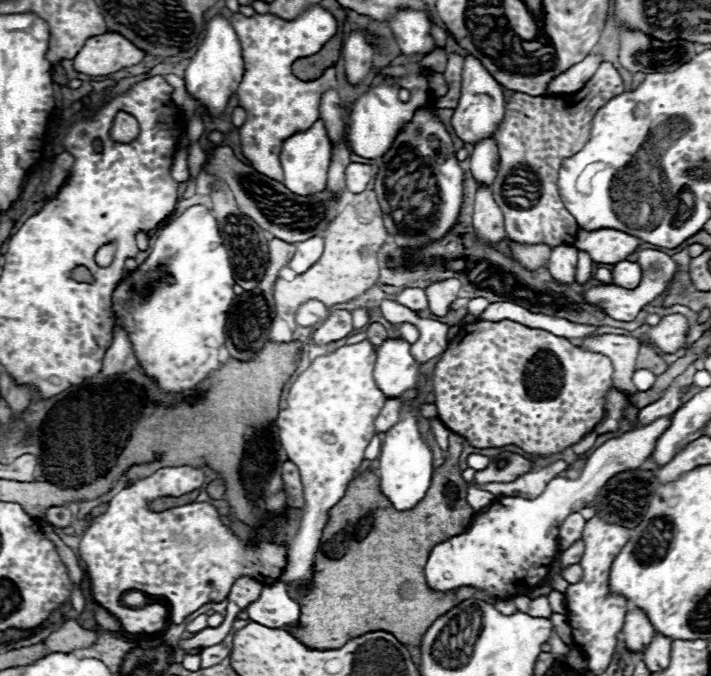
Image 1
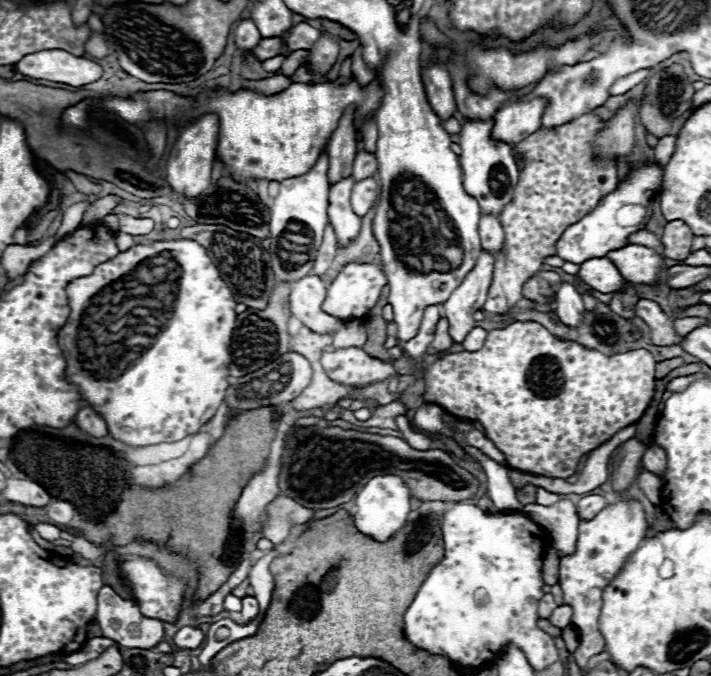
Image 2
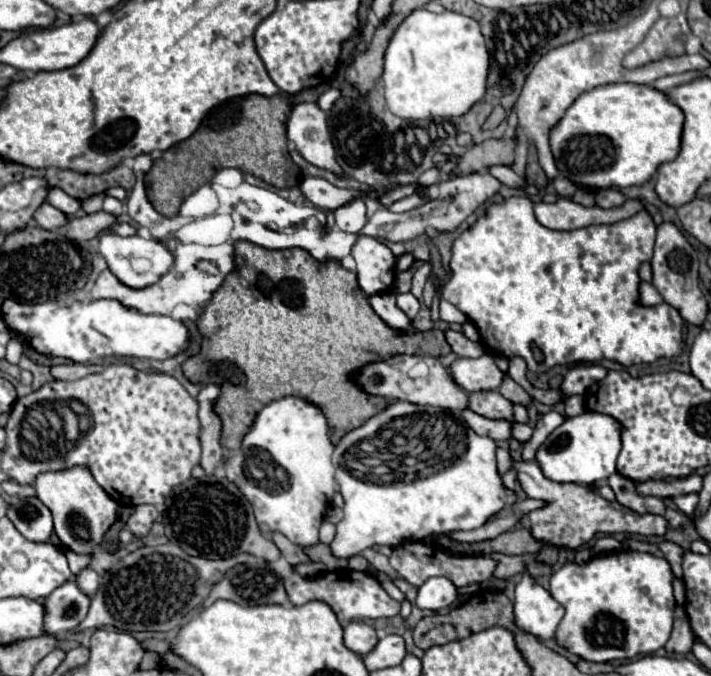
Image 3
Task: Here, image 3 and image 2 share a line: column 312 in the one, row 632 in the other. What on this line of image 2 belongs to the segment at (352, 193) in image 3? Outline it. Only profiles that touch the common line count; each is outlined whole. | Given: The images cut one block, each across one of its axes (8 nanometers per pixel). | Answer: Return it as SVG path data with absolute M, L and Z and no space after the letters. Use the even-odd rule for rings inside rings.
M184 626L184 628L180 628L176 632L174 644L178 648L182 648L182 650L194 650L194 648L198 648L204 642L204 636L206 634L200 628L196 628L196 626Z

